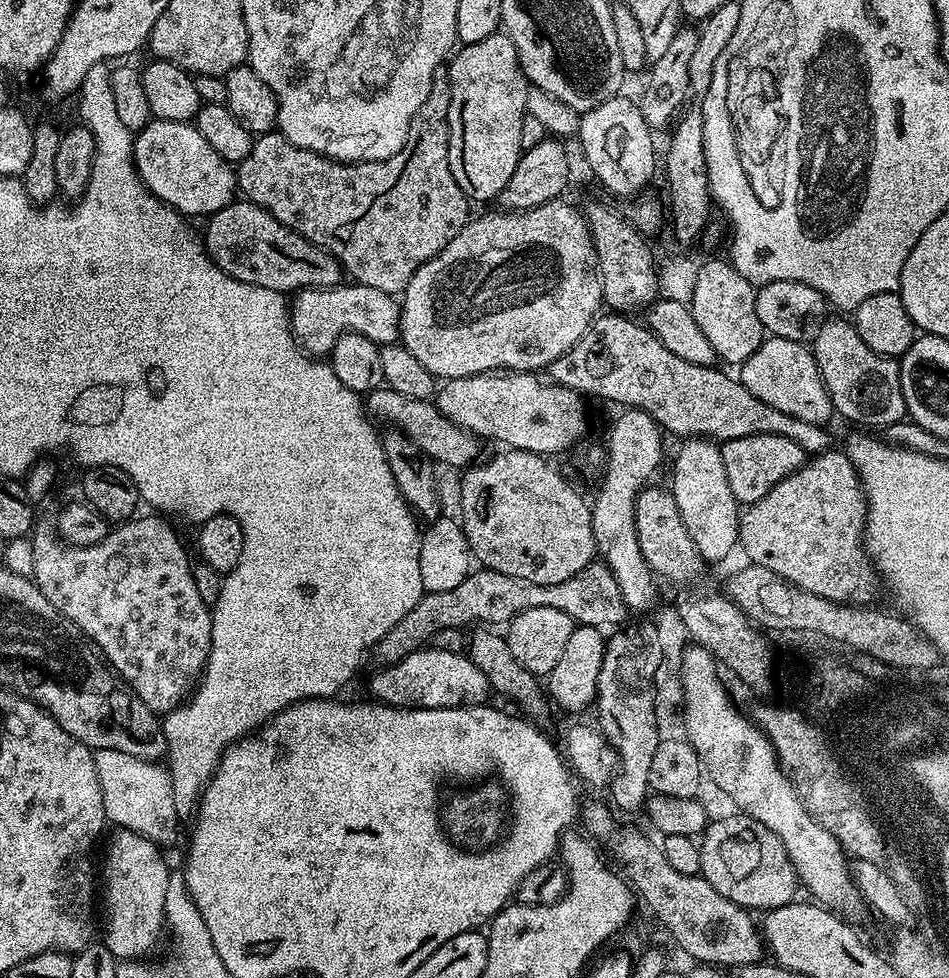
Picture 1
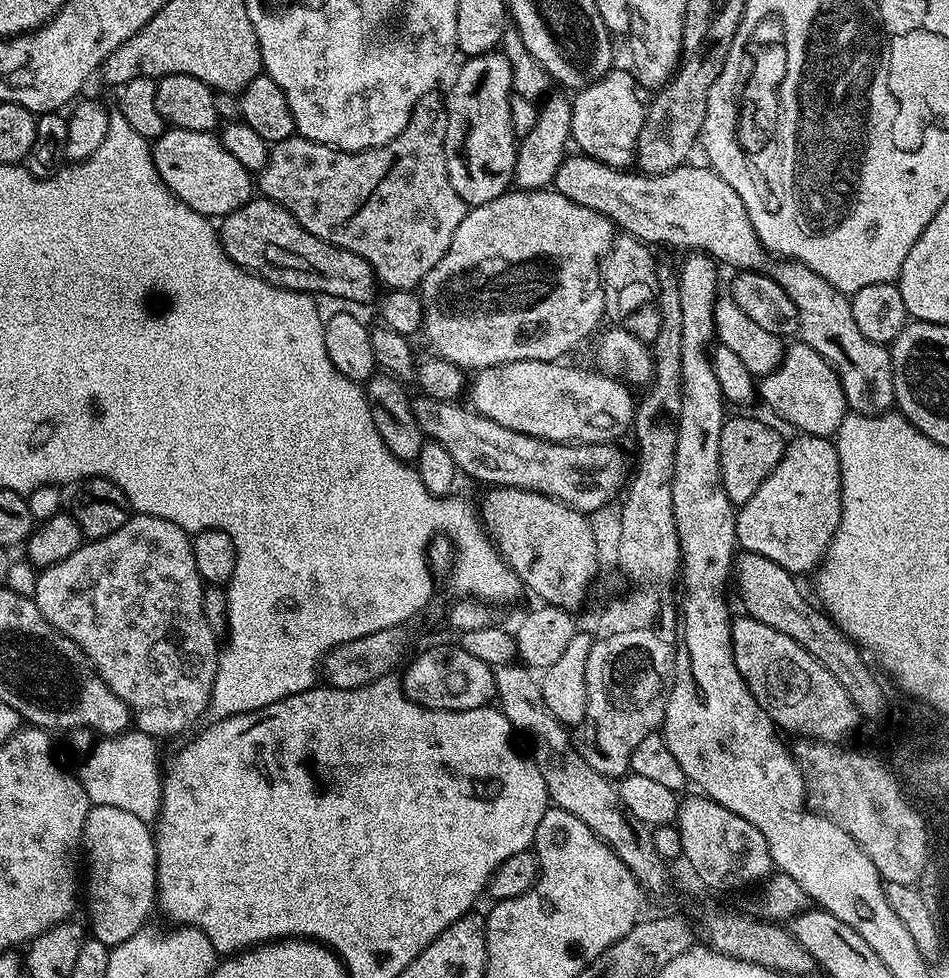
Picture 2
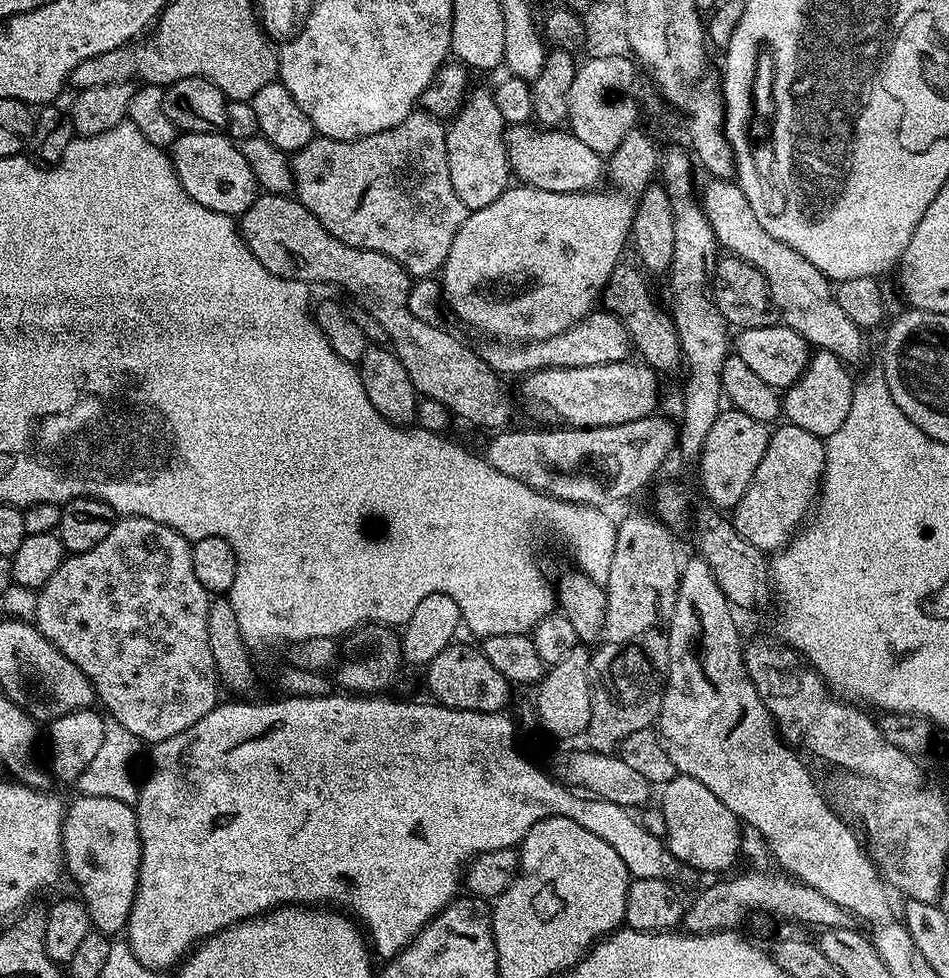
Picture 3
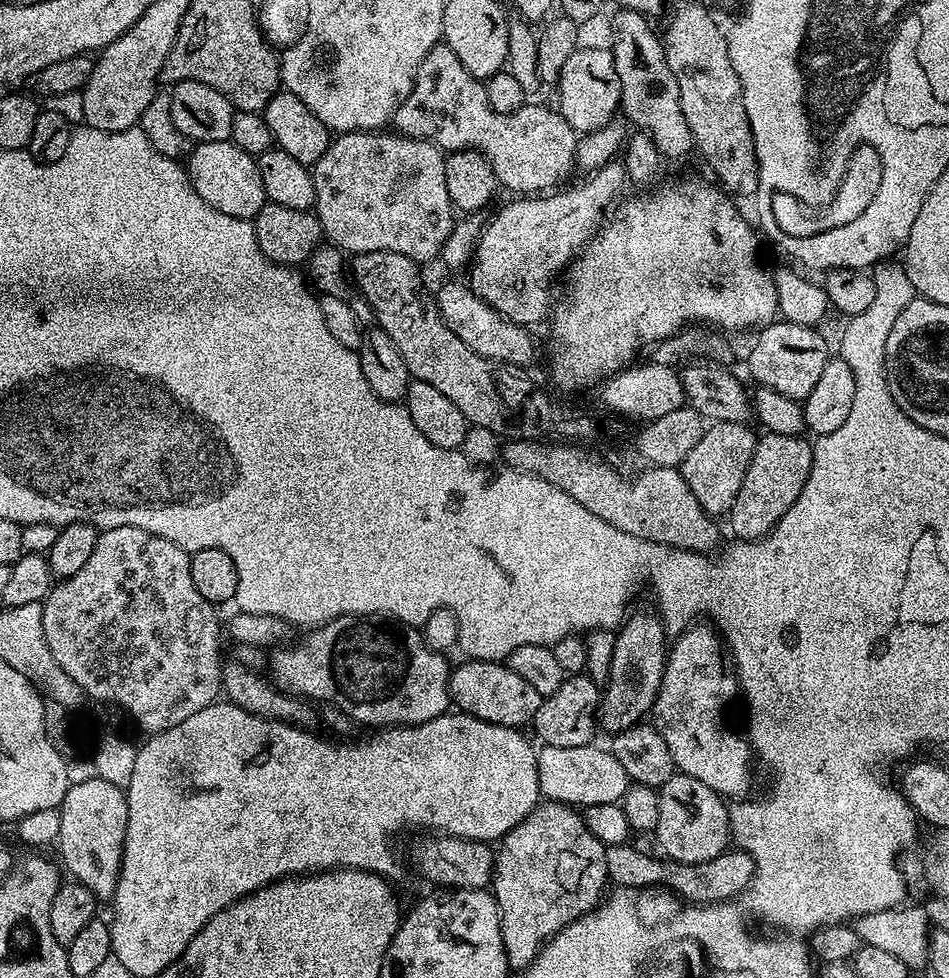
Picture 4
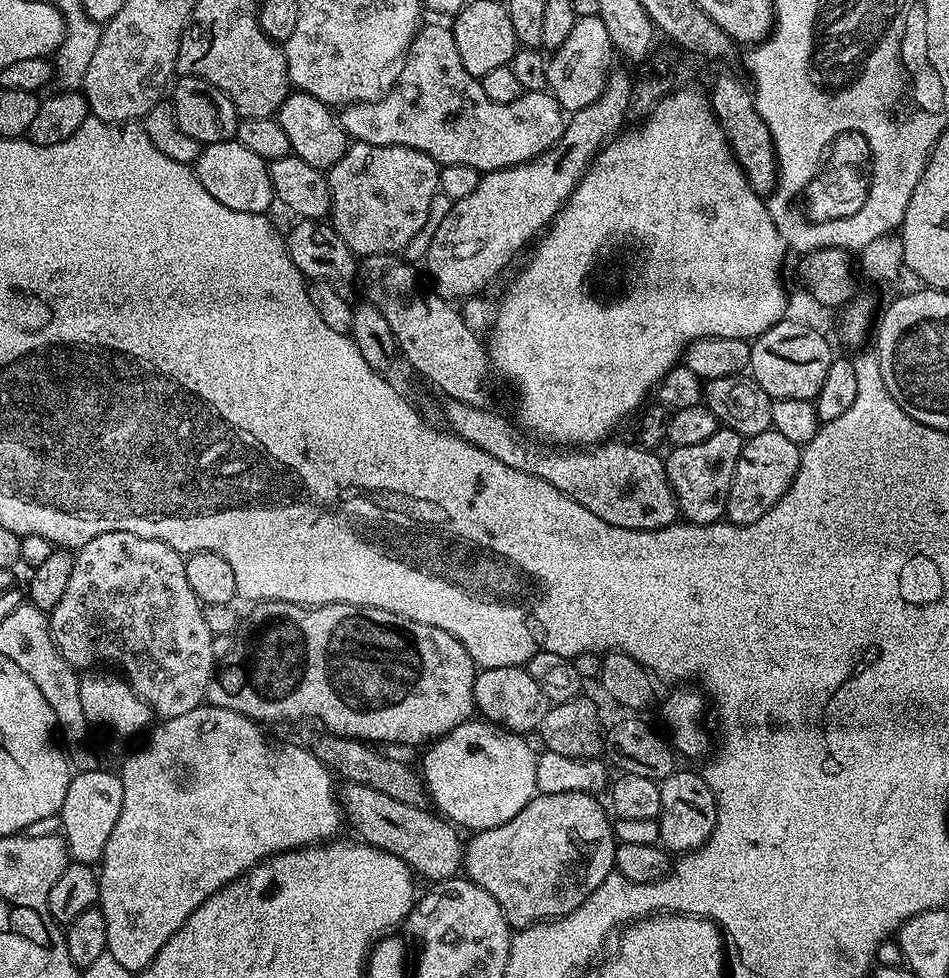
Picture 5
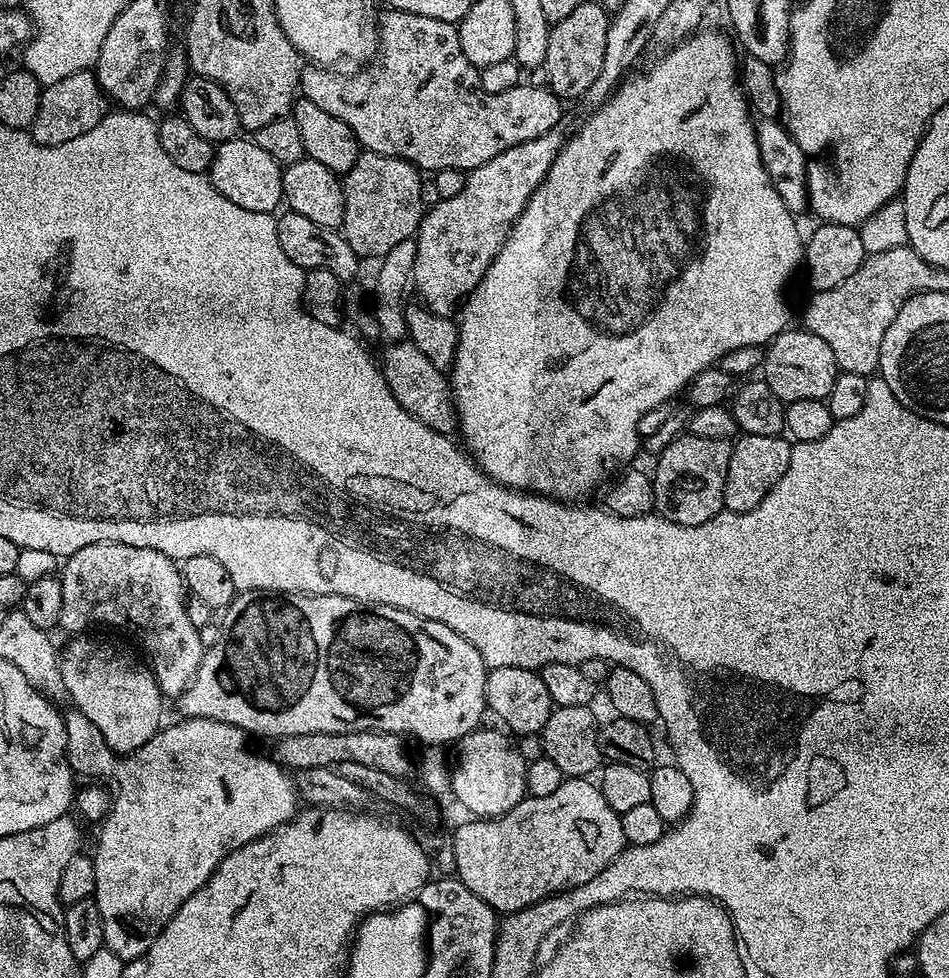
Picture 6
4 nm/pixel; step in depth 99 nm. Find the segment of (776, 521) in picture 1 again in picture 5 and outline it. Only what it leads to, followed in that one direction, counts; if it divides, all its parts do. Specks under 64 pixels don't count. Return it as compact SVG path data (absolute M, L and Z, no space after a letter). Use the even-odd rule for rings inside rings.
M771 430L762 434L747 437L742 446L742 454L738 454L738 466L734 466L734 482L730 482L730 494L726 502L726 520L730 524L753 524L762 518L786 494L786 490L794 482L800 465L801 445L790 442L790 438Z

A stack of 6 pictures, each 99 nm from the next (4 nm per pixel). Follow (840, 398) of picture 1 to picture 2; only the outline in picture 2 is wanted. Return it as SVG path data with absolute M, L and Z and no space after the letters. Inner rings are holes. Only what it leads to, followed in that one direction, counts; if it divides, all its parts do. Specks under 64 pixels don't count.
M780 258L775 262L777 264L770 269L772 280L778 282L778 286L782 286L782 290L786 290L786 294L790 294L790 302L794 302L794 306L798 306L799 339L814 350L818 350L818 354L822 354L822 358L826 358L828 365L840 375L846 402L852 412L863 416L883 416L896 403L891 351L885 345L870 342L870 338L866 338L866 334L862 334L862 330L858 330L858 322L854 322L851 299L834 286L830 286L830 282L826 282L826 278L822 278L822 274L810 270L801 260Z

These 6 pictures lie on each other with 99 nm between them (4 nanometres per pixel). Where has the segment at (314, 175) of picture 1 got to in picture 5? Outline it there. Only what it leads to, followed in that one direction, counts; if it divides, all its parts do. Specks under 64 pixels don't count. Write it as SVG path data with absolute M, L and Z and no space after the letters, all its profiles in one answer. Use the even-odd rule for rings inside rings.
M349 143L346 154L342 154L342 158L338 158L338 162L334 162L334 166L326 172L332 203L330 213L332 227L357 257L403 253L403 248L424 227L425 229L429 227L428 215L431 214L432 203L440 192L440 169L441 165L422 150L414 150L406 146Z

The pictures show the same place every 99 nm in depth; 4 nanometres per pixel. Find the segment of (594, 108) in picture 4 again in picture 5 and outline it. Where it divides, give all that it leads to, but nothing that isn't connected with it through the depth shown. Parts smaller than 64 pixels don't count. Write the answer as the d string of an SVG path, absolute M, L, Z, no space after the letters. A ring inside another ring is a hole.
M582 16L574 22L574 30L566 37L566 42L558 46L547 57L547 91L559 102L565 113L571 114L590 106L602 94L608 81L608 73L613 71L614 49L610 34L599 16Z

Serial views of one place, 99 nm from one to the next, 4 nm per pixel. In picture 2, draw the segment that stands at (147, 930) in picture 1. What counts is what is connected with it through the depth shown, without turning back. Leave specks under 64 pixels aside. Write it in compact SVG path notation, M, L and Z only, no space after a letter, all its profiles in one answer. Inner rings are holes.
M91 805L88 809L82 856L86 861L86 880L88 884L87 927L98 942L109 946L127 944L134 933L149 923L148 915L156 903L156 838L149 821L137 818L118 806Z

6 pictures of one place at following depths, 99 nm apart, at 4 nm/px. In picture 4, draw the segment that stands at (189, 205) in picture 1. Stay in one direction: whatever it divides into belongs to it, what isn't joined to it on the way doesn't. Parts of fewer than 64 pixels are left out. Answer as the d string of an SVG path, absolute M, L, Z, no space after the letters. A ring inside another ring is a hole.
M231 140L197 143L186 157L186 171L194 190L198 190L198 198L222 214L252 220L266 202L256 157L238 150Z

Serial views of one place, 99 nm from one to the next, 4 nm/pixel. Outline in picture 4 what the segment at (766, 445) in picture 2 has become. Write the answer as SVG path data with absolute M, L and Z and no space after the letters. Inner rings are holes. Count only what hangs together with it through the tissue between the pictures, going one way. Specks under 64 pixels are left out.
M738 422L709 423L705 427L702 439L691 448L690 454L686 454L686 458L680 464L682 478L686 478L686 486L690 486L694 498L698 498L698 506L702 506L702 510L706 510L713 518L727 514L732 509L734 498L738 498L738 489L742 486L742 478L746 478L746 466L750 466L750 458L754 454L758 439L757 433L752 433L750 429L748 424Z

